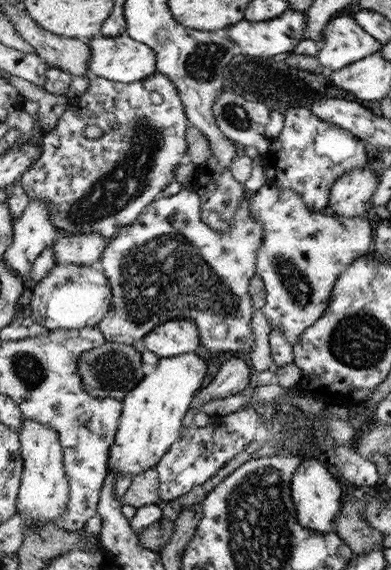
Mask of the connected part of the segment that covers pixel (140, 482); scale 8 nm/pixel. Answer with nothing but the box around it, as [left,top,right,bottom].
[122,467,169,512]

